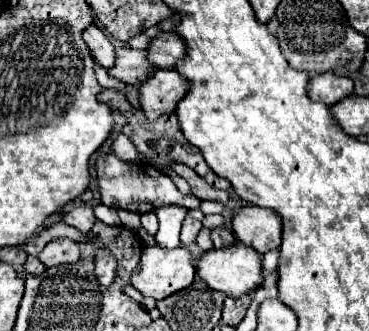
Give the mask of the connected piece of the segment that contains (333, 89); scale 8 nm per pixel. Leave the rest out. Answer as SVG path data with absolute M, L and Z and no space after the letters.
M333 72L311 76L307 94L315 102L323 102L327 106L337 104L339 100L353 94L353 80L347 76L335 76Z

